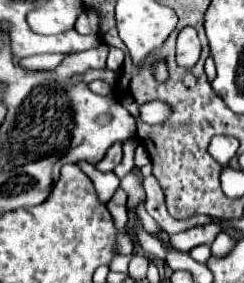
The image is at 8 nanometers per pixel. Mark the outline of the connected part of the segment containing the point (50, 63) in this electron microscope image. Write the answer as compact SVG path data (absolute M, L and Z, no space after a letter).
M42 54L42 56L32 56L32 58L22 58L18 60L18 64L22 64L22 68L26 70L54 70L64 56L60 54Z

